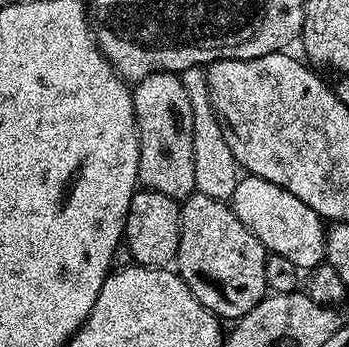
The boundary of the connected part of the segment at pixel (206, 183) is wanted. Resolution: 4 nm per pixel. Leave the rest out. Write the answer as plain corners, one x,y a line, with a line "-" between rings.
204,66
189,67
180,74
193,112
194,183
198,193
219,201
229,201
236,190
240,172
235,156
224,139
224,131
209,99
207,72

